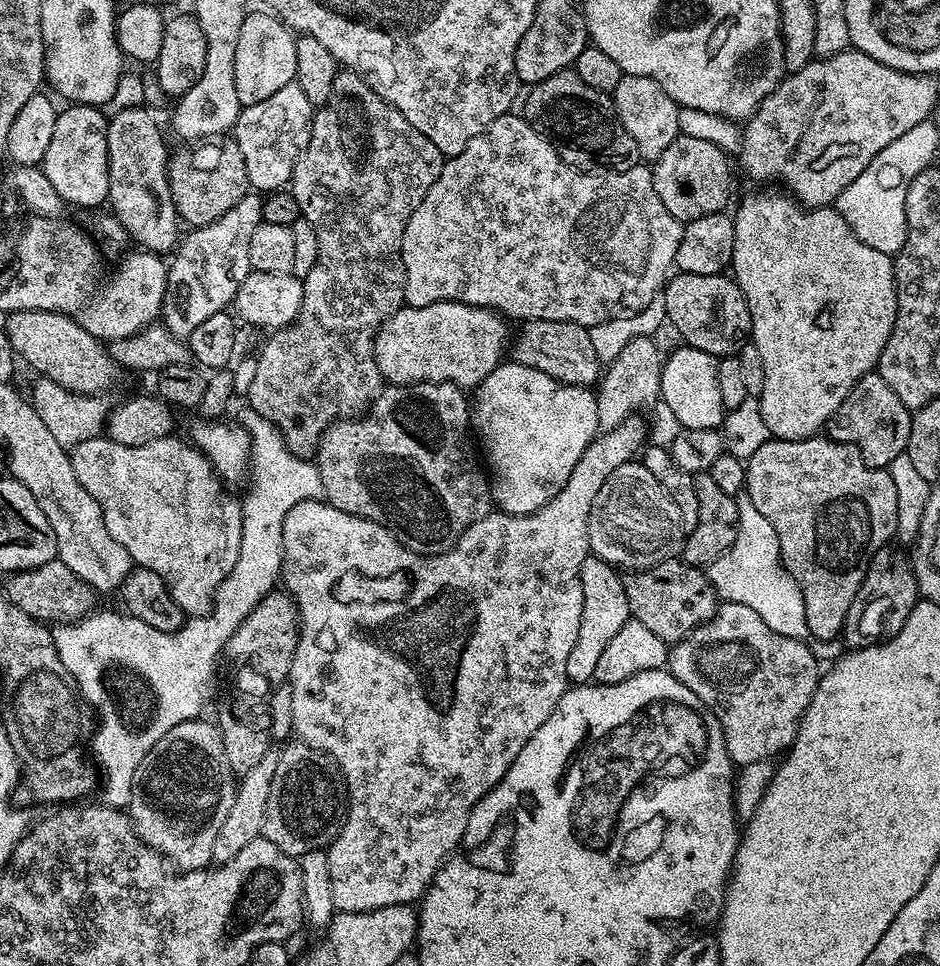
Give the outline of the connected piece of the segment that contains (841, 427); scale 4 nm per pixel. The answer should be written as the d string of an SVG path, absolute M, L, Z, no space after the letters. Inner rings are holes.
M873 370L858 381L842 406L834 410L826 425L826 435L829 440L837 440L839 444L855 446L870 467L887 469L894 458L905 455L911 421L912 412L904 405L902 398L886 386L879 371Z

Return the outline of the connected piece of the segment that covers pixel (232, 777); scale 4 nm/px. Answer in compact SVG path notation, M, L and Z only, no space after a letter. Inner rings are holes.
M205 718L182 721L174 726L142 759L134 774L132 783L132 801L128 803L126 812L132 822L136 836L146 846L160 853L165 861L177 864L177 869L194 872L198 868L208 868L213 863L214 837L230 814L230 806L234 806L234 794L238 777L226 758L226 746L222 746L222 734L219 727Z

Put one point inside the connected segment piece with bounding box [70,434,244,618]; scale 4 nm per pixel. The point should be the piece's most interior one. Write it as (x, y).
(164, 502)

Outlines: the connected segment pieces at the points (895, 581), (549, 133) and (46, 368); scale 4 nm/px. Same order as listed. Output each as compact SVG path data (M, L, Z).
M885 546L878 550L878 554L874 554L866 570L866 578L862 578L862 586L858 586L854 602L850 602L850 610L846 614L842 629L843 643L849 649L874 646L894 638L894 634L898 634L898 630L906 626L910 610L914 610L916 601L921 599L909 553L899 547L892 547Z
M565 70L546 78L542 82L531 85L522 109L522 115L528 125L541 132L544 137L555 144L558 154L568 164L577 165L585 170L611 170L625 172L635 164L641 163L642 157L638 150L638 142L630 138L626 126L622 126L616 119L616 107L612 105L609 93L594 90L594 86L586 86L582 78L574 70Z
M14 312L7 320L12 349L21 361L28 360L29 366L41 377L63 384L81 396L107 394L119 382L122 369L116 359L73 317L59 312Z

